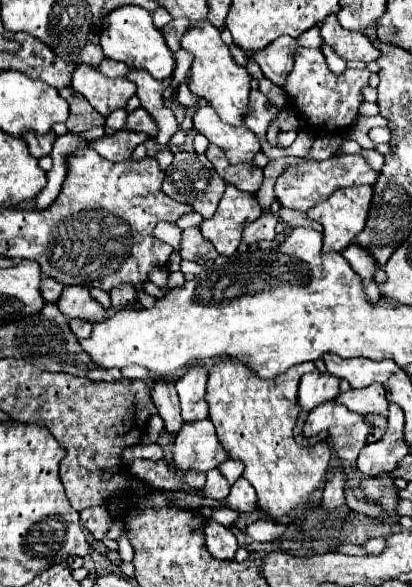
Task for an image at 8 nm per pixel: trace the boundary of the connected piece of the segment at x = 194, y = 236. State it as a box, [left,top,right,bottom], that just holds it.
[180,227,204,261]

